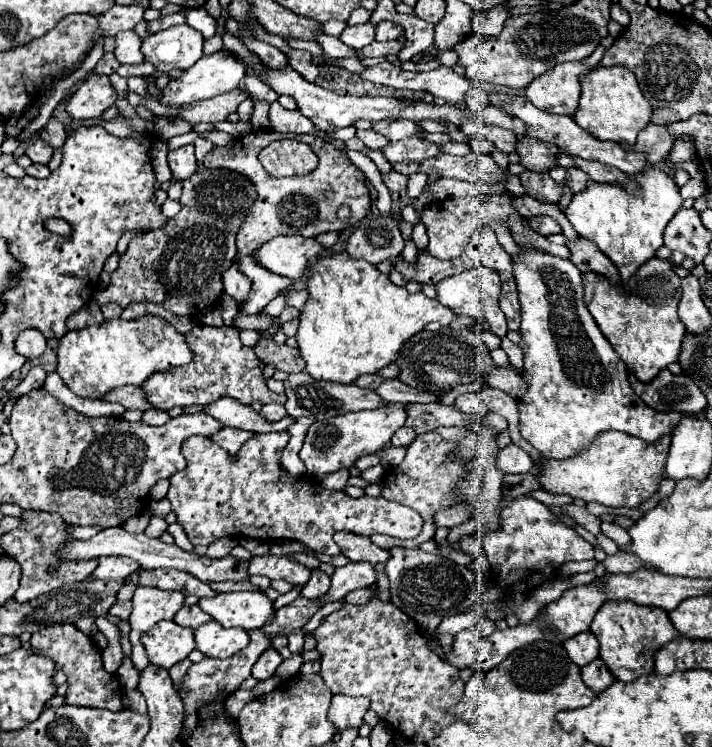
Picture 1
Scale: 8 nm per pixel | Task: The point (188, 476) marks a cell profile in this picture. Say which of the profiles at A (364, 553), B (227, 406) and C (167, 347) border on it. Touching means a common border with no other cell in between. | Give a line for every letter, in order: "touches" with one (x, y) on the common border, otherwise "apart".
A: touches (349, 532)
B: touches (270, 431)
C: apart

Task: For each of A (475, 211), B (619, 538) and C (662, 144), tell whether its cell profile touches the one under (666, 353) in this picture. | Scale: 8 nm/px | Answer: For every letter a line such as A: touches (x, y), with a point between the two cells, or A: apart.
A: apart
B: apart
C: apart

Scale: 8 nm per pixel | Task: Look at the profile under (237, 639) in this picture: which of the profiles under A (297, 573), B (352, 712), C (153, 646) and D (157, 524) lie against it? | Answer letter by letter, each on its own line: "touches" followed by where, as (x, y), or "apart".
A: apart
B: apart
C: touches (193, 638)
D: apart

